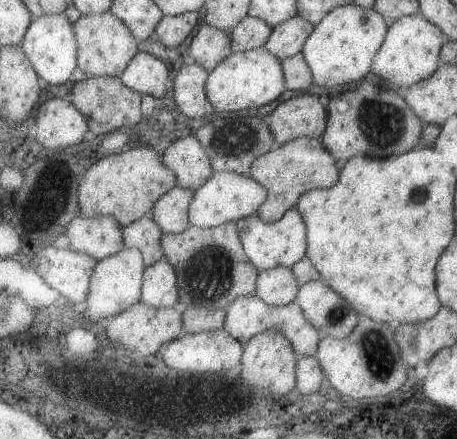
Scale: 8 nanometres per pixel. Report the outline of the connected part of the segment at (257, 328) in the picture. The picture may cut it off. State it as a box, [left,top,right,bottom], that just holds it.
[225,296,322,357]

